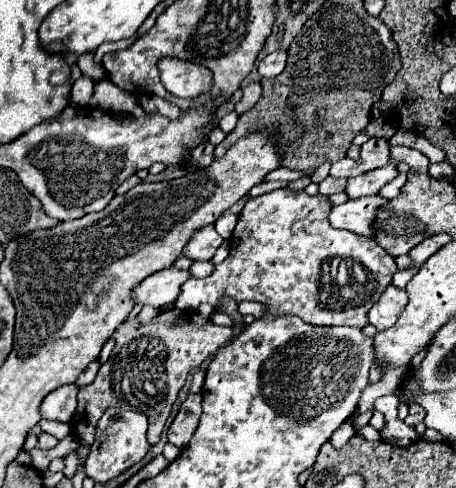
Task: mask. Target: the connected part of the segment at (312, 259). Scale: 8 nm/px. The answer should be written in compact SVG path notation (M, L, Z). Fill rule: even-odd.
M274 190L258 198L250 198L242 208L238 224L232 232L228 258L216 266L208 278L190 278L184 282L174 306L180 310L196 310L202 302L208 302L214 306L214 310L222 312L222 298L234 298L236 304L252 300L268 304L272 316L296 314L314 326L364 328L368 324L368 310L372 304L376 304L384 288L392 284L392 276L398 272L398 268L394 258L388 256L388 252L384 252L384 248L380 248L374 240L356 236L348 230L332 228L326 220L328 208L330 202L326 196L308 196L304 190Z

